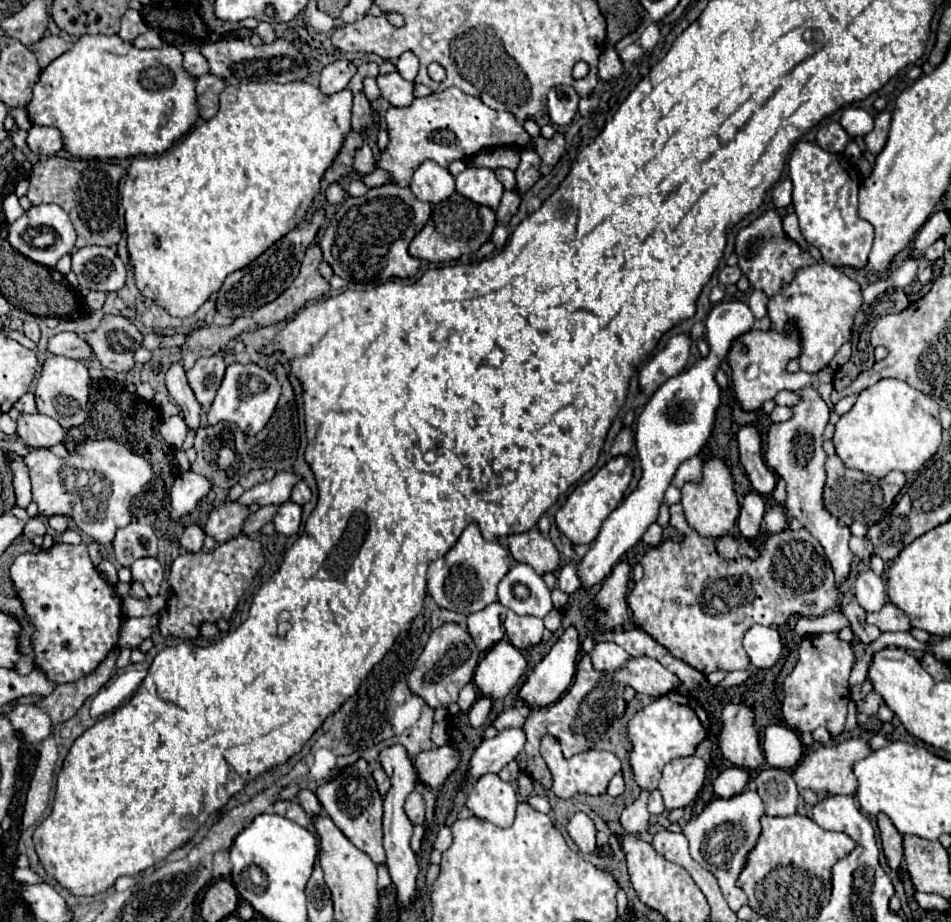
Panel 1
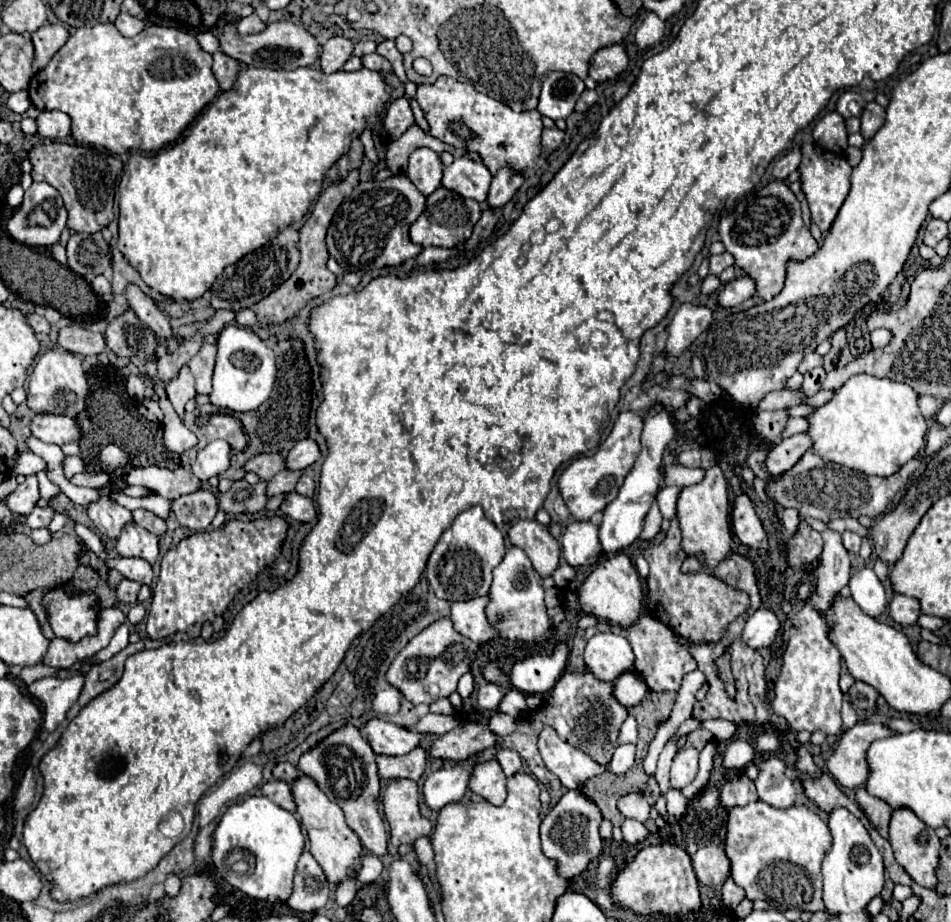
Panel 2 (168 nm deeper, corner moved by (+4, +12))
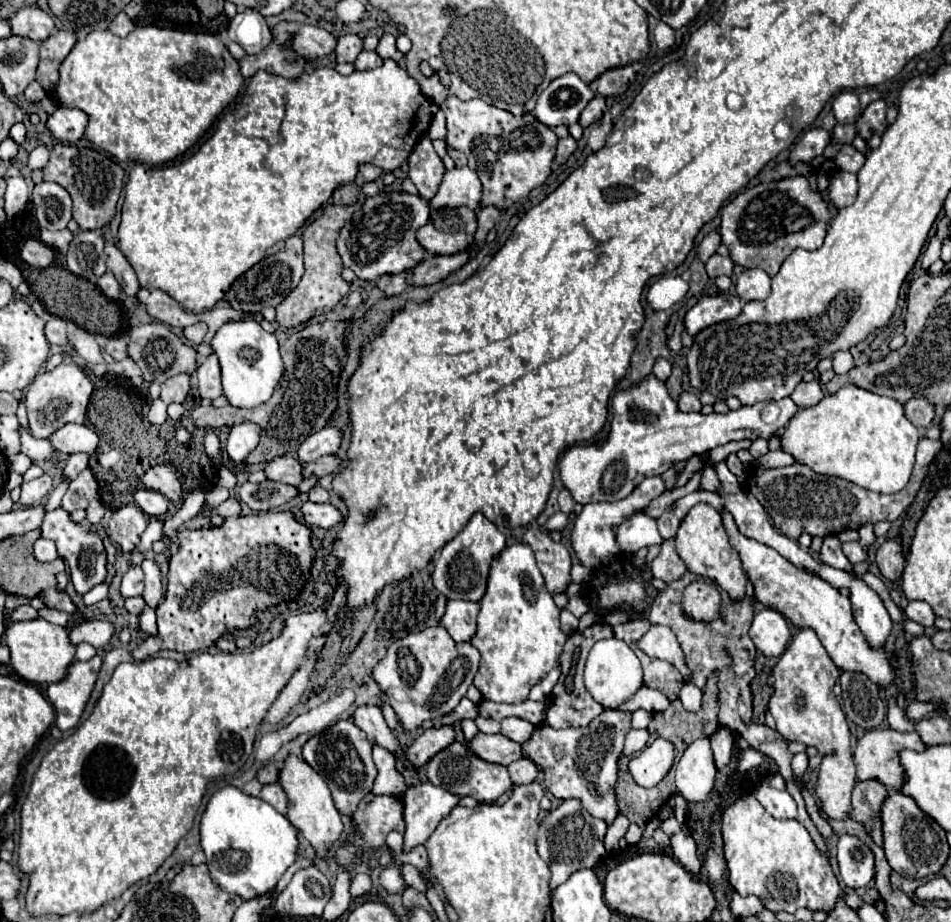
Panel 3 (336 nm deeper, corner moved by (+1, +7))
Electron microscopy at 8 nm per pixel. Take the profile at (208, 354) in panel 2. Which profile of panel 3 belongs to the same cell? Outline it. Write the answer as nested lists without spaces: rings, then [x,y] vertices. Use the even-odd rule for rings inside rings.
[[[211,353],[207,359],[201,361],[201,365],[197,367],[197,379],[199,379],[199,393],[203,399],[217,399],[223,393],[219,361],[215,353]]]

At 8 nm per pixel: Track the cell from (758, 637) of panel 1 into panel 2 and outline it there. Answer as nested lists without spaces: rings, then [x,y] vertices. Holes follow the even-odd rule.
[[[758,608],[744,626],[742,640],[750,648],[766,648],[776,640],[776,634],[780,630],[778,616],[768,608]]]

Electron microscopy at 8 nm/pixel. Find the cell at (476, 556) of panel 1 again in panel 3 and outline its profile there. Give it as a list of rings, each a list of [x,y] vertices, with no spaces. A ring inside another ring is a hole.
[[[475,513],[463,531],[453,537],[435,559],[433,569],[433,585],[443,593],[447,599],[465,599],[465,601],[481,601],[487,591],[489,569],[493,559],[505,549],[505,535],[483,515]]]

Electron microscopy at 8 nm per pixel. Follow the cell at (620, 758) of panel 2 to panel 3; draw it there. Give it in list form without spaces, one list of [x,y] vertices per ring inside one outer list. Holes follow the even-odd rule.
[[[629,731],[627,733],[627,739],[625,739],[625,749],[623,749],[623,755],[633,755],[633,753],[639,753],[645,743],[647,743],[647,731]]]

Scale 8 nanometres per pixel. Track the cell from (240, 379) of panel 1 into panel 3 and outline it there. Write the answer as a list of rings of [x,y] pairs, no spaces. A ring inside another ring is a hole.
[[[257,321],[225,323],[213,337],[211,347],[219,357],[223,395],[227,397],[231,407],[255,409],[273,395],[283,375],[283,361],[273,333],[263,331]]]

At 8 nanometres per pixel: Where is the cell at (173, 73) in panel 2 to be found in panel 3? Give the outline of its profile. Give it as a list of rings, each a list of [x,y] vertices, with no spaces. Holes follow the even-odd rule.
[[[149,25],[149,27],[137,27],[135,31],[131,31],[123,39],[113,35],[111,31],[93,31],[85,39],[79,39],[75,43],[75,47],[71,49],[71,53],[67,55],[67,59],[59,67],[59,83],[51,91],[51,97],[59,103],[59,107],[69,107],[69,109],[75,107],[75,109],[81,109],[81,111],[85,111],[89,115],[89,123],[87,123],[87,129],[85,129],[85,139],[91,141],[93,145],[105,149],[107,153],[111,153],[119,161],[135,161],[135,163],[147,163],[147,165],[161,165],[161,163],[173,161],[177,155],[183,155],[187,149],[191,149],[197,143],[197,139],[211,127],[215,117],[237,97],[241,85],[243,85],[243,77],[239,73],[237,61],[229,55],[225,45],[215,35],[183,33],[183,31],[175,31],[175,29],[161,29],[161,27]]]

